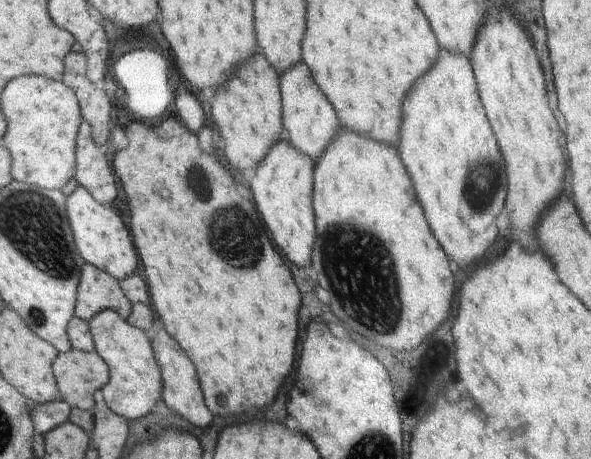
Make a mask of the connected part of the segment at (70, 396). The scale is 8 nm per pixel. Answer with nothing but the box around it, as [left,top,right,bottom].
[54,348,113,412]

